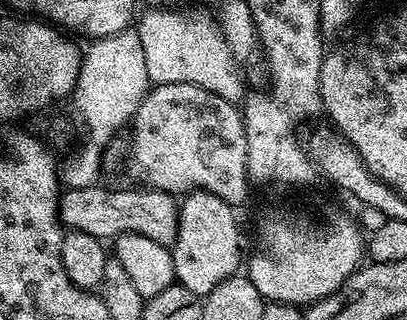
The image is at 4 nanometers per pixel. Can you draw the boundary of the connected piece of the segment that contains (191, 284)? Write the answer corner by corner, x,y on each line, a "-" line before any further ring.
204,190
188,193
179,204
179,230
171,246
173,253
173,275
198,298
209,295
219,282
234,275
242,267
241,232
237,229
234,205
223,198

